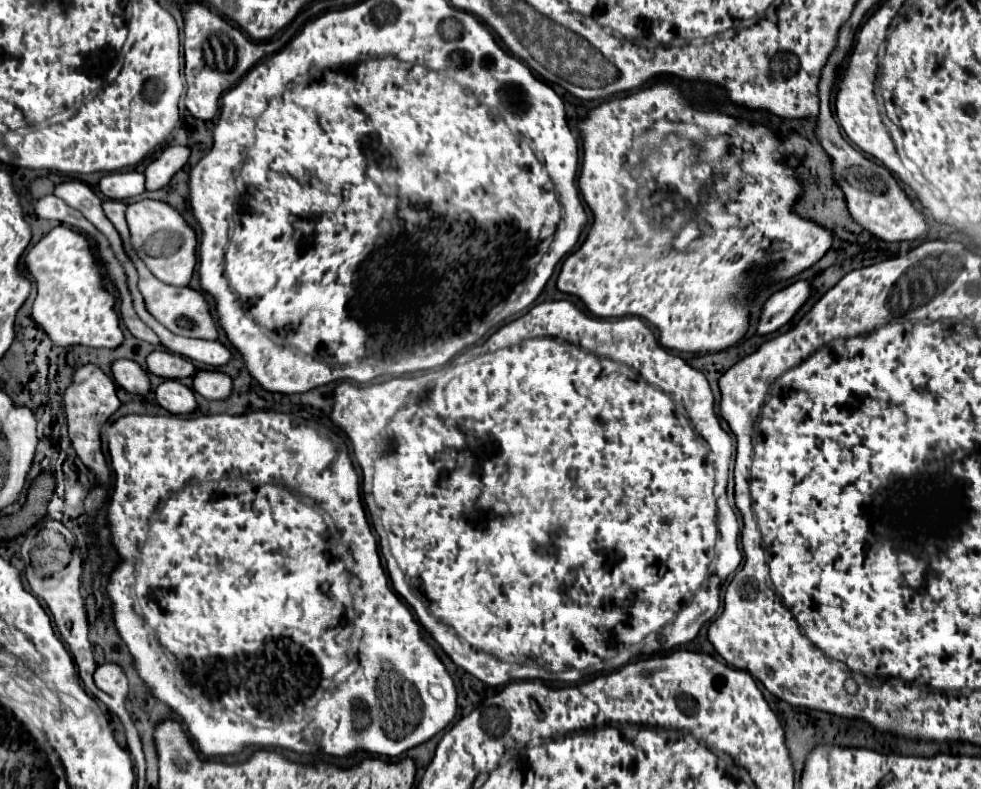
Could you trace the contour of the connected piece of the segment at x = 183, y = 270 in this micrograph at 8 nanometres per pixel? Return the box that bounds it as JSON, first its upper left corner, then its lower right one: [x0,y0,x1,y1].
[126,199,198,287]

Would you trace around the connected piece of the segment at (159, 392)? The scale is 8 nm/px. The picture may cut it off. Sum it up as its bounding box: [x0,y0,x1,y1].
[156,379,196,415]

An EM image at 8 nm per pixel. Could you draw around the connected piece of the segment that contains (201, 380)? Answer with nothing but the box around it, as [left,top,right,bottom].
[194,369,232,399]

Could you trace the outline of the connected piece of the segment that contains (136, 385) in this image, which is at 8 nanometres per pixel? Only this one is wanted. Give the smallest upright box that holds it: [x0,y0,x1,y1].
[112,359,150,395]

